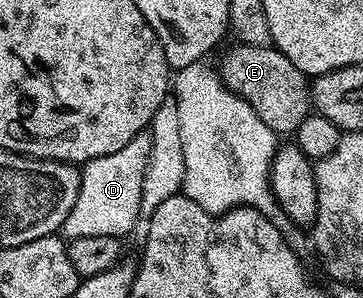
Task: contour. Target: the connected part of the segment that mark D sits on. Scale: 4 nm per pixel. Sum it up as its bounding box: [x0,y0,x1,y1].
[61,134,150,240]

